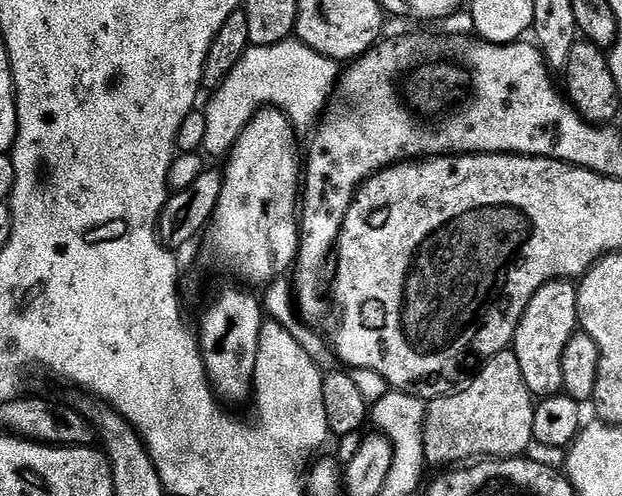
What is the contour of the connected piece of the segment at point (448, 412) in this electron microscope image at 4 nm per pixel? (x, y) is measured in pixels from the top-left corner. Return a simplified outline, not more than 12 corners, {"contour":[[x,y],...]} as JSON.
{"contour":[[513,350],[429,401],[427,465],[518,458],[536,400]]}

